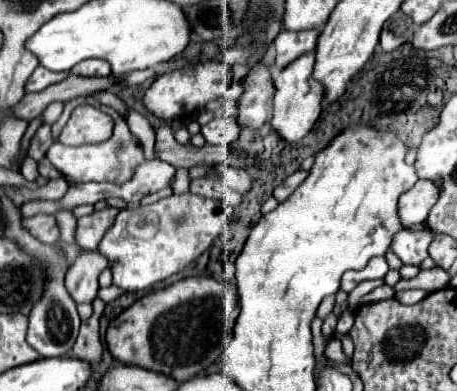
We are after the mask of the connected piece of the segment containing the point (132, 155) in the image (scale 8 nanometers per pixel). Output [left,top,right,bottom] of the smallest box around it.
[46,95,144,183]

